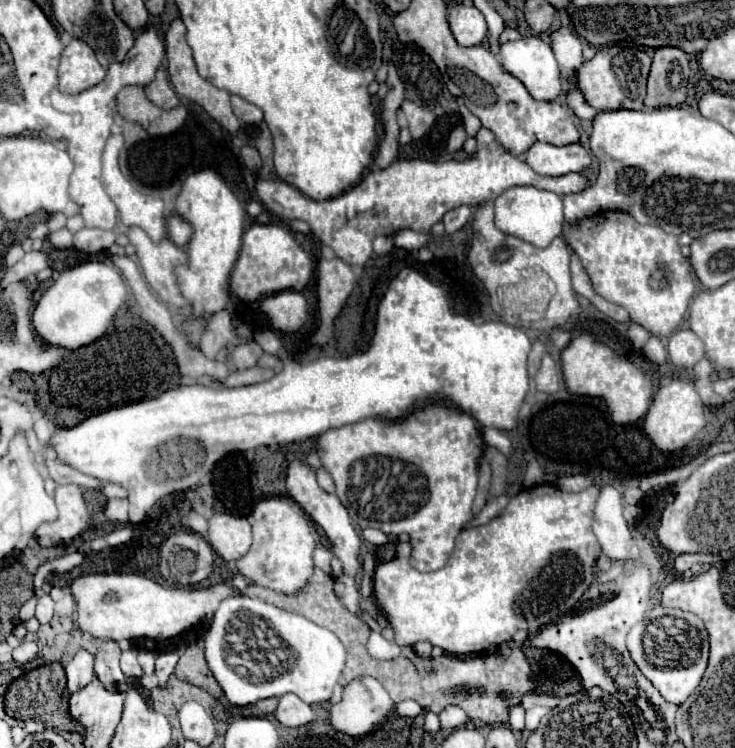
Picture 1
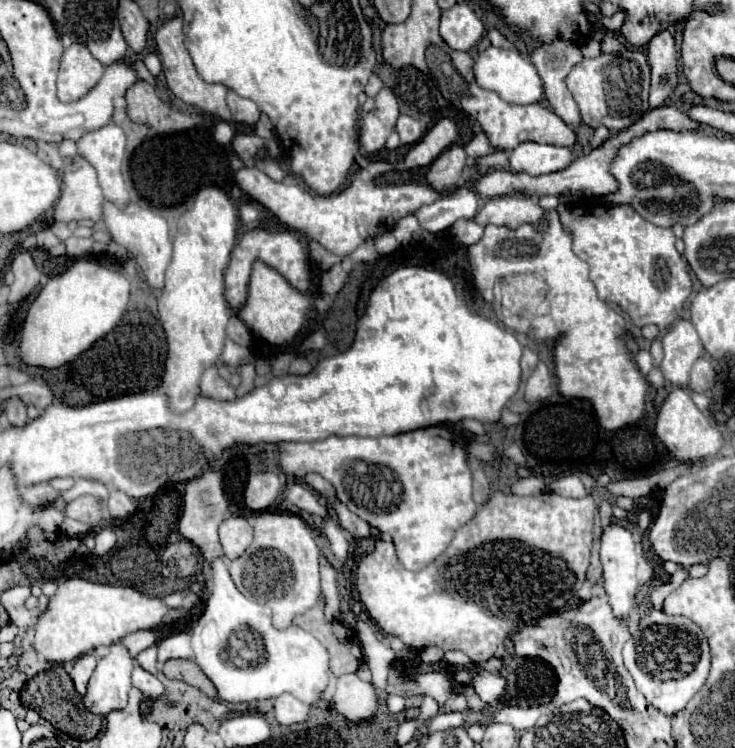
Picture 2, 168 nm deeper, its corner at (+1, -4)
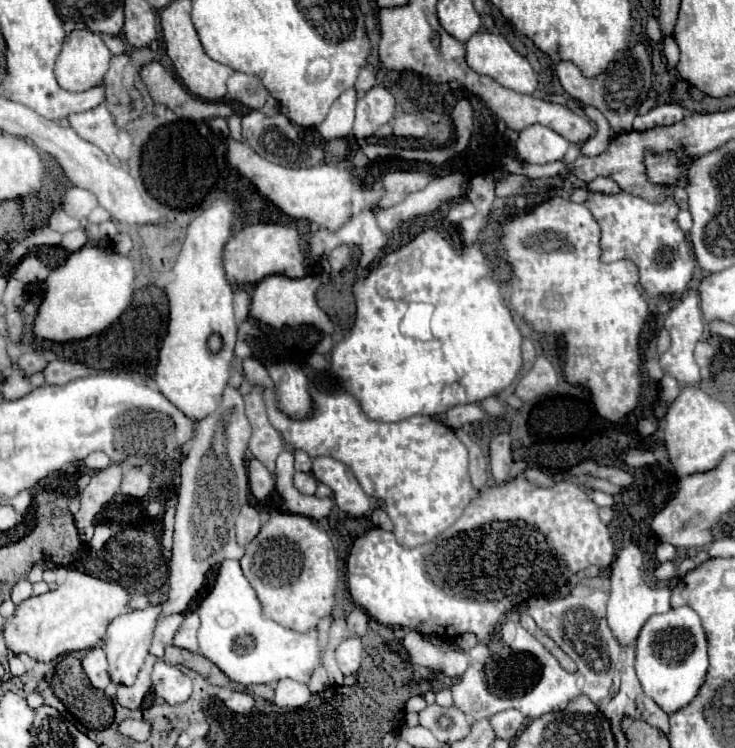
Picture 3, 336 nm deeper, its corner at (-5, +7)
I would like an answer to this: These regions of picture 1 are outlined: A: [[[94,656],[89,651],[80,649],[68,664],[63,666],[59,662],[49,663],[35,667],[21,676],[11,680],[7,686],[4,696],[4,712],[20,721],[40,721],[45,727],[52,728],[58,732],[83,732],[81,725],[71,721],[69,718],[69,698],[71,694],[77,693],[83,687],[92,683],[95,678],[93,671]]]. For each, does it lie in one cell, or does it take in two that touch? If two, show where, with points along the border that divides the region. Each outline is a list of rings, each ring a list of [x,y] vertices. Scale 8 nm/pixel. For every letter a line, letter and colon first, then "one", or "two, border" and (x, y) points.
A: two, border (64, 666), (66, 688), (70, 694)

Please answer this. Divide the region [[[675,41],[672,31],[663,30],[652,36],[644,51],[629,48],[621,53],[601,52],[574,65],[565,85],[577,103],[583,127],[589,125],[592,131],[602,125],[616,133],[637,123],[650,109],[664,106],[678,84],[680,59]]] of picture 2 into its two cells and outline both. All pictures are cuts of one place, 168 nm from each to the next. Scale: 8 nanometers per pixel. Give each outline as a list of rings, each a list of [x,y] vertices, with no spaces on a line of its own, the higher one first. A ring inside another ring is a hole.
[[[663,30],[652,36],[644,47],[650,65],[650,93],[648,102],[650,109],[664,106],[667,97],[673,97],[678,84],[679,53],[675,49],[673,32]]]
[[[629,48],[621,53],[602,53],[594,58],[584,58],[574,65],[565,77],[565,85],[573,94],[582,117],[583,127],[589,130],[605,126],[611,133],[623,131],[637,123],[650,111],[650,65],[641,49]]]

